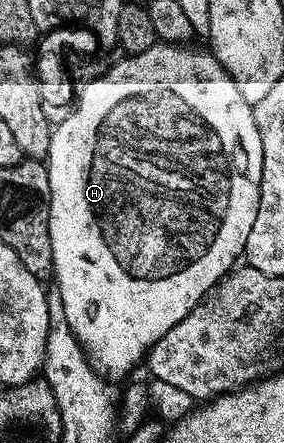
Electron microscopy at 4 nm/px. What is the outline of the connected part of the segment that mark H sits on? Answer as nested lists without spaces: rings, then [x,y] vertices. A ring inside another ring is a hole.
[[[155,41],[152,48],[148,48],[139,54],[131,54],[123,59],[122,62],[115,62],[106,75],[100,76],[91,83],[83,85],[80,92],[82,95],[78,98],[78,103],[73,103],[73,110],[68,120],[64,120],[59,126],[53,127],[51,136],[50,153],[46,155],[44,161],[46,163],[46,171],[48,172],[48,184],[50,185],[50,215],[48,216],[48,236],[52,236],[52,260],[54,261],[53,281],[56,283],[56,289],[63,301],[64,313],[67,316],[68,324],[71,326],[72,332],[75,334],[76,340],[79,341],[90,360],[91,365],[103,376],[111,380],[121,380],[138,361],[145,359],[149,355],[150,349],[156,344],[156,340],[160,340],[160,336],[164,336],[164,332],[168,332],[172,328],[176,328],[176,324],[180,324],[180,320],[184,320],[184,316],[188,316],[188,312],[192,312],[192,308],[196,308],[198,303],[206,297],[208,291],[219,282],[220,279],[226,277],[231,270],[235,269],[236,263],[243,257],[246,245],[248,244],[248,232],[252,232],[252,224],[255,223],[257,206],[260,204],[260,196],[262,195],[262,145],[260,144],[260,128],[256,128],[256,116],[251,102],[244,100],[243,93],[236,86],[236,80],[232,80],[232,76],[228,76],[228,72],[223,66],[214,59],[213,53],[209,49],[193,50],[190,44],[175,44],[172,42]]]

